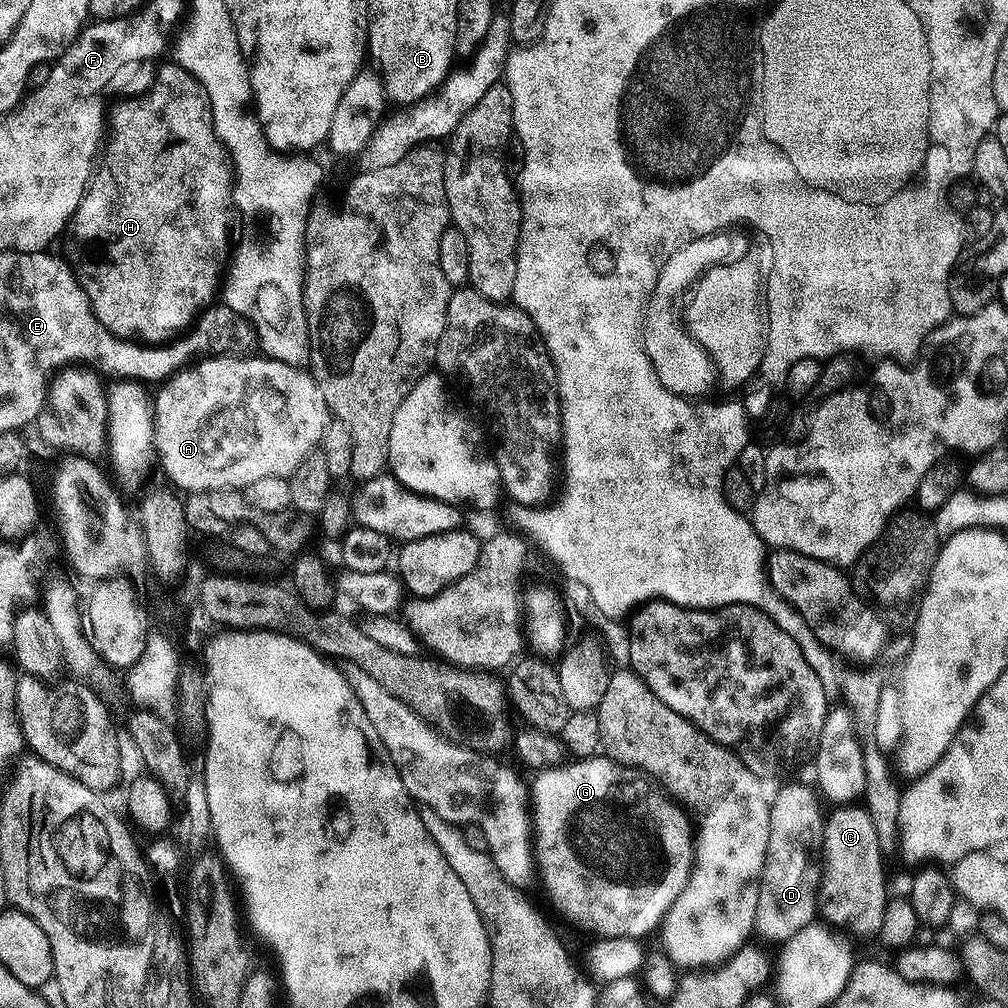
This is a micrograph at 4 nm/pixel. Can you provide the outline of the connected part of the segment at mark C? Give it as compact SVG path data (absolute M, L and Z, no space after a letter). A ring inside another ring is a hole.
M836 806L831 810L824 821L819 915L825 925L836 930L845 928L852 936L879 937L890 891L884 885L886 856L878 846L874 822L870 822L870 814L862 806Z

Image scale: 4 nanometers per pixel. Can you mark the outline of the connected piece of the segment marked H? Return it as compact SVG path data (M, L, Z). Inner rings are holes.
M169 62L169 64L161 63L157 70L156 76L151 77L150 83L147 88L143 89L139 94L140 96L132 96L129 100L124 100L121 104L111 105L110 115L106 120L106 143L102 148L102 159L99 161L98 167L95 169L94 175L89 179L87 188L84 189L84 197L82 202L78 206L78 210L74 210L72 219L68 221L68 227L66 229L66 237L68 236L68 256L66 255L67 263L70 265L73 272L76 273L76 281L82 286L82 290L86 294L86 298L92 304L92 313L98 318L98 322L102 322L102 326L106 326L106 330L110 330L110 334L114 334L118 338L123 340L130 340L133 342L139 342L145 346L164 346L169 343L168 340L171 336L179 334L183 328L193 327L194 321L199 317L200 313L205 308L209 307L217 299L218 293L222 288L222 277L226 272L226 265L230 260L230 252L228 248L228 227L232 224L232 216L234 217L234 205L232 203L232 186L234 183L234 169L232 167L231 159L228 152L224 148L224 144L218 138L218 134L214 130L212 125L212 111L208 105L208 95L204 93L204 88L201 86L194 77L189 74L188 71L182 65Z

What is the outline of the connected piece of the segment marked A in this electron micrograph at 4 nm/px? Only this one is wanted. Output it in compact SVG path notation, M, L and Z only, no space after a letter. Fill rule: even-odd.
M225 354L222 356L209 355L208 360L197 359L191 366L184 366L175 373L176 376L169 384L159 385L160 393L154 396L154 415L156 418L156 456L158 464L164 467L164 472L177 484L177 489L184 488L185 493L209 492L219 488L234 488L242 490L250 486L250 482L258 482L258 478L270 478L271 476L289 477L297 466L310 453L317 451L320 439L324 436L330 423L330 413L326 402L322 398L322 390L316 385L311 371L303 367L278 362L267 358L260 360L239 360L236 354Z

